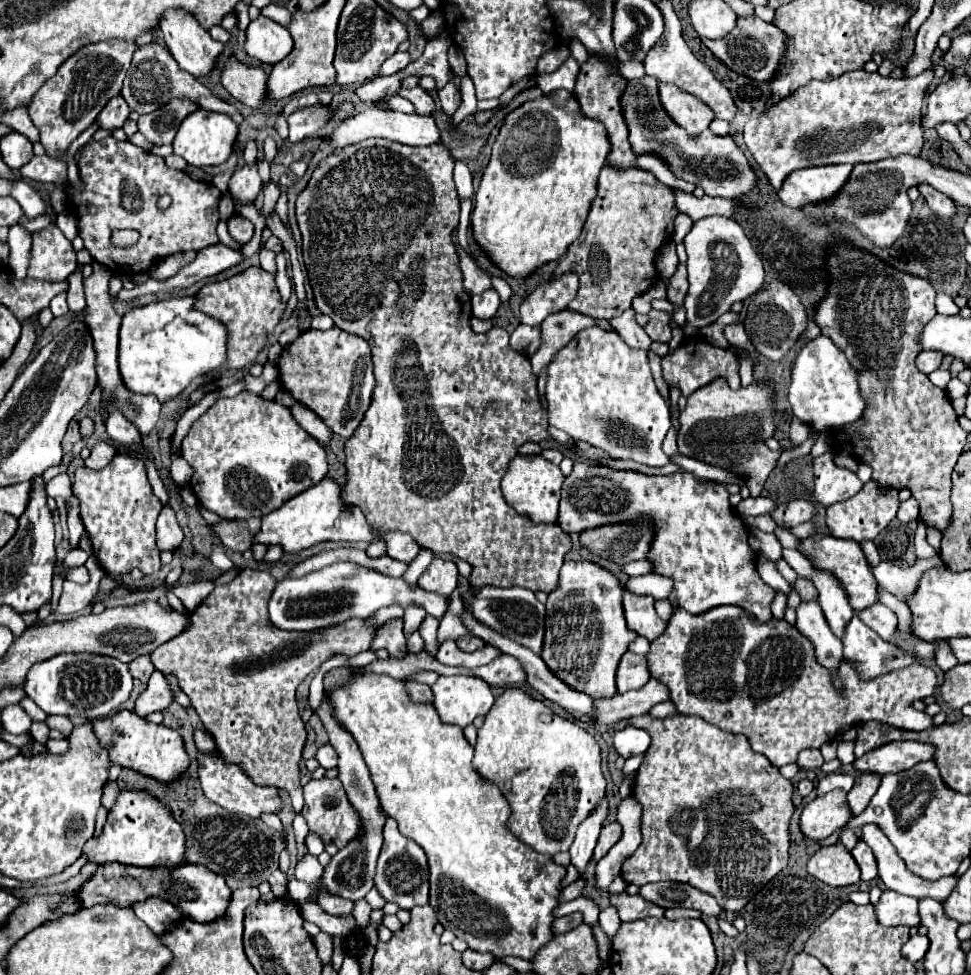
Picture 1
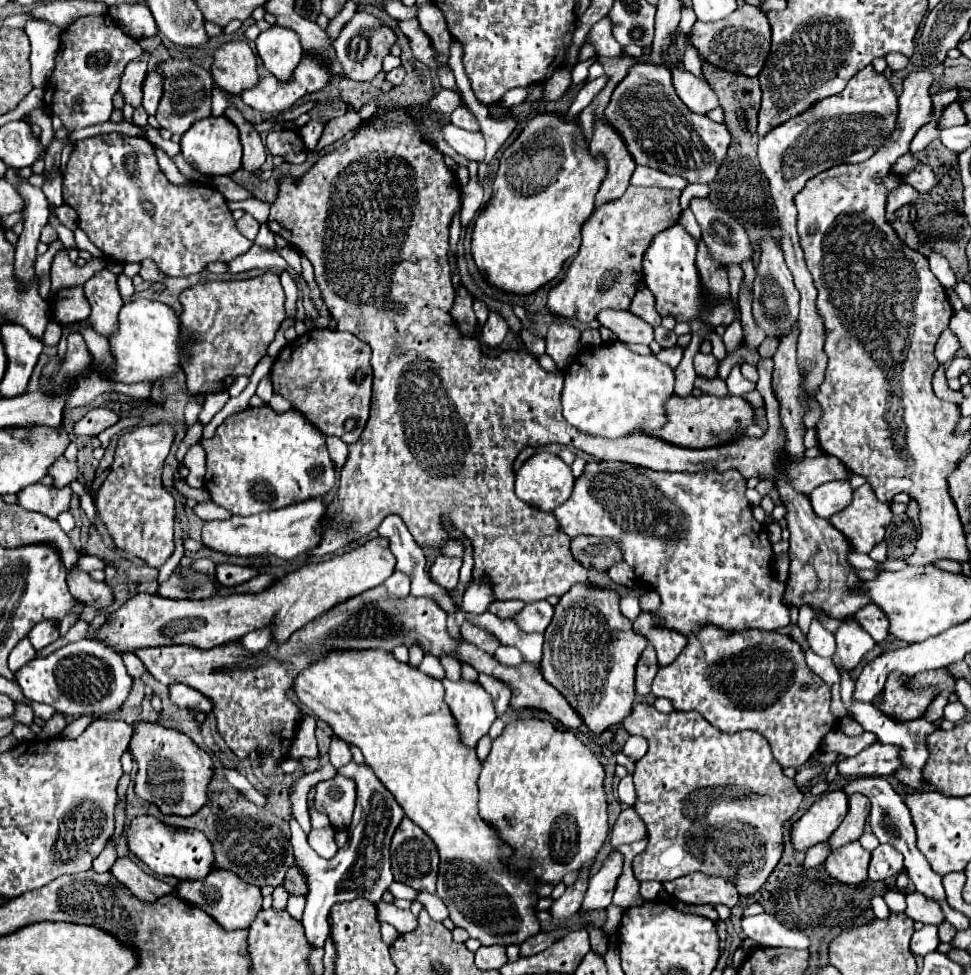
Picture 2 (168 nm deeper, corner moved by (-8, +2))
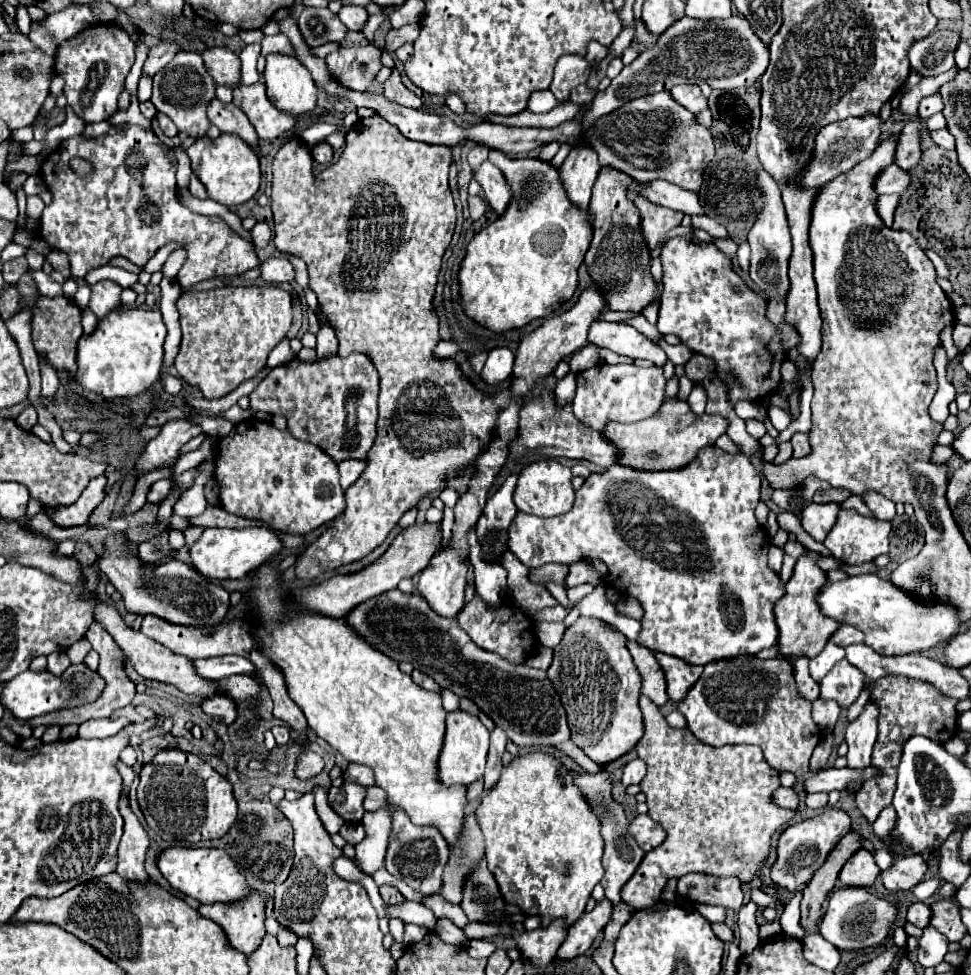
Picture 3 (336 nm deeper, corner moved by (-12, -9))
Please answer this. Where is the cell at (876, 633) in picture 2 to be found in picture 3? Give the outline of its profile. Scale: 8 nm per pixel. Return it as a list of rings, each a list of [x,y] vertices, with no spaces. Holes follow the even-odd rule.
[[[842,624],[838,628],[838,632],[834,632],[834,636],[830,638],[834,644],[840,644],[840,646],[850,646],[850,644],[862,644],[864,642],[864,634],[850,626],[850,624]]]

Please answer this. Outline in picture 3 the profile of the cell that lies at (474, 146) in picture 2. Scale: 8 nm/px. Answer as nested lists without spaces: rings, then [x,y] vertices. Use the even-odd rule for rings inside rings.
[[[484,160],[476,170],[474,170],[474,178],[478,180],[478,184],[482,186],[488,204],[502,214],[510,202],[510,186],[506,184],[502,172],[488,160]]]

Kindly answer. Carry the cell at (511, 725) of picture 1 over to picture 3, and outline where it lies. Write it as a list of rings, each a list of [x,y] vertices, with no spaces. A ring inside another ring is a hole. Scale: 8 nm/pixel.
[[[544,752],[518,754],[502,768],[498,782],[482,798],[476,810],[476,820],[484,832],[486,862],[498,880],[502,896],[506,896],[506,902],[518,904],[526,914],[542,916],[542,926],[560,916],[564,916],[568,924],[574,924],[582,916],[592,888],[600,882],[604,872],[600,818],[590,808],[582,790],[572,782],[570,768],[560,764],[554,756]]]

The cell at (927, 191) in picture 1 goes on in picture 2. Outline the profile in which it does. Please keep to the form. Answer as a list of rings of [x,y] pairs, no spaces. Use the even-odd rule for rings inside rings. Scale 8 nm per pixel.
[[[920,161],[918,169],[912,169],[910,173],[906,173],[906,183],[912,185],[916,191],[926,193],[936,185],[936,177],[934,177],[934,171],[924,161]]]

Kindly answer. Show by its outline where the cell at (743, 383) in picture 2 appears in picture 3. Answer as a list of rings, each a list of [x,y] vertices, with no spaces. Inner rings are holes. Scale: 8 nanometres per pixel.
[[[746,242],[738,246],[738,266],[744,274],[748,274],[748,270],[750,270],[750,246]]]

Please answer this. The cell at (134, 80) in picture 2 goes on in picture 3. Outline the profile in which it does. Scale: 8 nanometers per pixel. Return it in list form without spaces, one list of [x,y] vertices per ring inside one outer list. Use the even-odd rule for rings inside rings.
[[[162,42],[162,44],[154,46],[154,48],[150,50],[144,66],[142,66],[142,72],[148,74],[148,76],[154,76],[158,70],[162,70],[162,68],[174,58],[174,54],[176,54],[178,50],[182,50],[182,46],[176,44],[176,42],[174,42],[174,44]]]

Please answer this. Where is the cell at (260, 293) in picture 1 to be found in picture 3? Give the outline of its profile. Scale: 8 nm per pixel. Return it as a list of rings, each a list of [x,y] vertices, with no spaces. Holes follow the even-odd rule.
[[[222,286],[208,292],[184,292],[176,306],[182,324],[182,342],[176,356],[174,368],[190,384],[200,388],[204,398],[222,398],[244,380],[252,378],[260,368],[266,366],[270,350],[286,336],[292,324],[292,296],[278,286]]]

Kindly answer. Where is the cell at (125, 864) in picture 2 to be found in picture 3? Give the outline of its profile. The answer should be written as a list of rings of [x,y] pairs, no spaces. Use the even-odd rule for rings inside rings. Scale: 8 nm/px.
[[[124,794],[120,798],[120,812],[124,816],[124,834],[122,834],[122,842],[118,848],[116,874],[120,874],[122,878],[126,878],[130,882],[148,884],[150,876],[144,870],[144,854],[150,844],[150,838],[148,838],[146,830],[140,826],[138,818],[128,808]]]

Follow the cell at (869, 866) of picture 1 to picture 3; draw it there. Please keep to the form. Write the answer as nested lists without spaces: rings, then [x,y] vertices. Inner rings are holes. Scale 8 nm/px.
[[[894,856],[894,862],[888,870],[880,872],[882,884],[886,890],[896,892],[896,890],[910,890],[914,888],[926,872],[926,860],[922,856]]]

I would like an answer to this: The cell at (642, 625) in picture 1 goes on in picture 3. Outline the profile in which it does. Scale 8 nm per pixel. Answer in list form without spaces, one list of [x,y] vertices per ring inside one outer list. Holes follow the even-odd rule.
[[[654,652],[654,656],[664,670],[670,700],[682,700],[682,694],[686,694],[686,688],[690,688],[690,684],[694,684],[694,680],[698,680],[698,676],[702,674],[702,668],[684,664],[684,660],[666,656],[662,652]]]

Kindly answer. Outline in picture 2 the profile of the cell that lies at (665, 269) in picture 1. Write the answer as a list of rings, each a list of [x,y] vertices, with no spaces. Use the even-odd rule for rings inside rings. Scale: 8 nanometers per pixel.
[[[678,223],[658,233],[658,237],[654,237],[654,241],[650,243],[650,249],[646,249],[642,273],[648,289],[656,299],[656,311],[660,317],[674,317],[678,323],[702,319],[710,329],[716,329],[720,325],[728,327],[736,319],[738,305],[732,299],[720,303],[708,301],[708,297],[704,295],[700,273],[696,269],[696,249],[698,241]]]

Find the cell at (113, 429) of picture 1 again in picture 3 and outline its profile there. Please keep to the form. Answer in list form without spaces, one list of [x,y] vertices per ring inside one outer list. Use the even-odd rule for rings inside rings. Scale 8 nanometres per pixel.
[[[84,308],[84,314],[82,314],[82,328],[84,328],[84,336],[94,334],[96,326],[98,326],[96,316],[94,316],[94,314],[92,314],[88,308]]]

